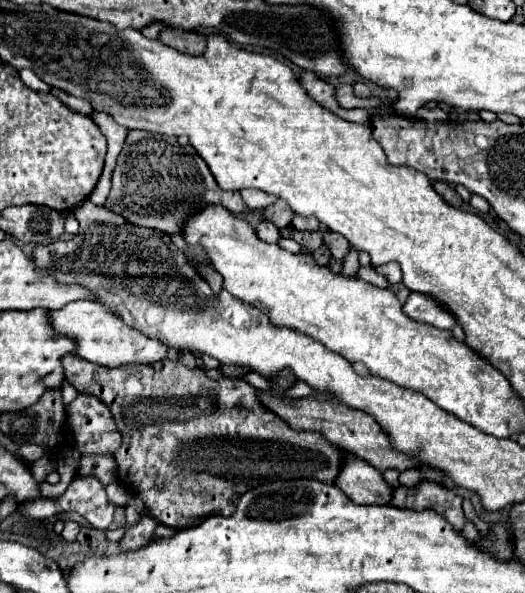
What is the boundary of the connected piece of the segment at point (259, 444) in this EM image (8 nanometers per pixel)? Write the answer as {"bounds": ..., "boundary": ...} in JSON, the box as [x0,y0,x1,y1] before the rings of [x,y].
{"bounds":[62,354,346,528],"boundary":[[[76,354],[64,356],[62,364],[66,370],[66,380],[80,394],[96,396],[112,408],[112,418],[124,442],[122,448],[126,448],[126,452],[114,454],[118,464],[118,480],[144,502],[148,512],[160,524],[170,528],[190,528],[212,514],[228,516],[240,494],[266,482],[310,478],[324,484],[334,484],[340,472],[346,452],[344,448],[330,444],[322,434],[304,430],[298,432],[290,428],[288,422],[278,418],[264,406],[264,402],[260,402],[258,390],[244,380],[210,380],[200,368],[190,370],[180,362],[170,360],[164,362],[160,372],[154,372],[152,366],[142,364],[108,370]]]}

